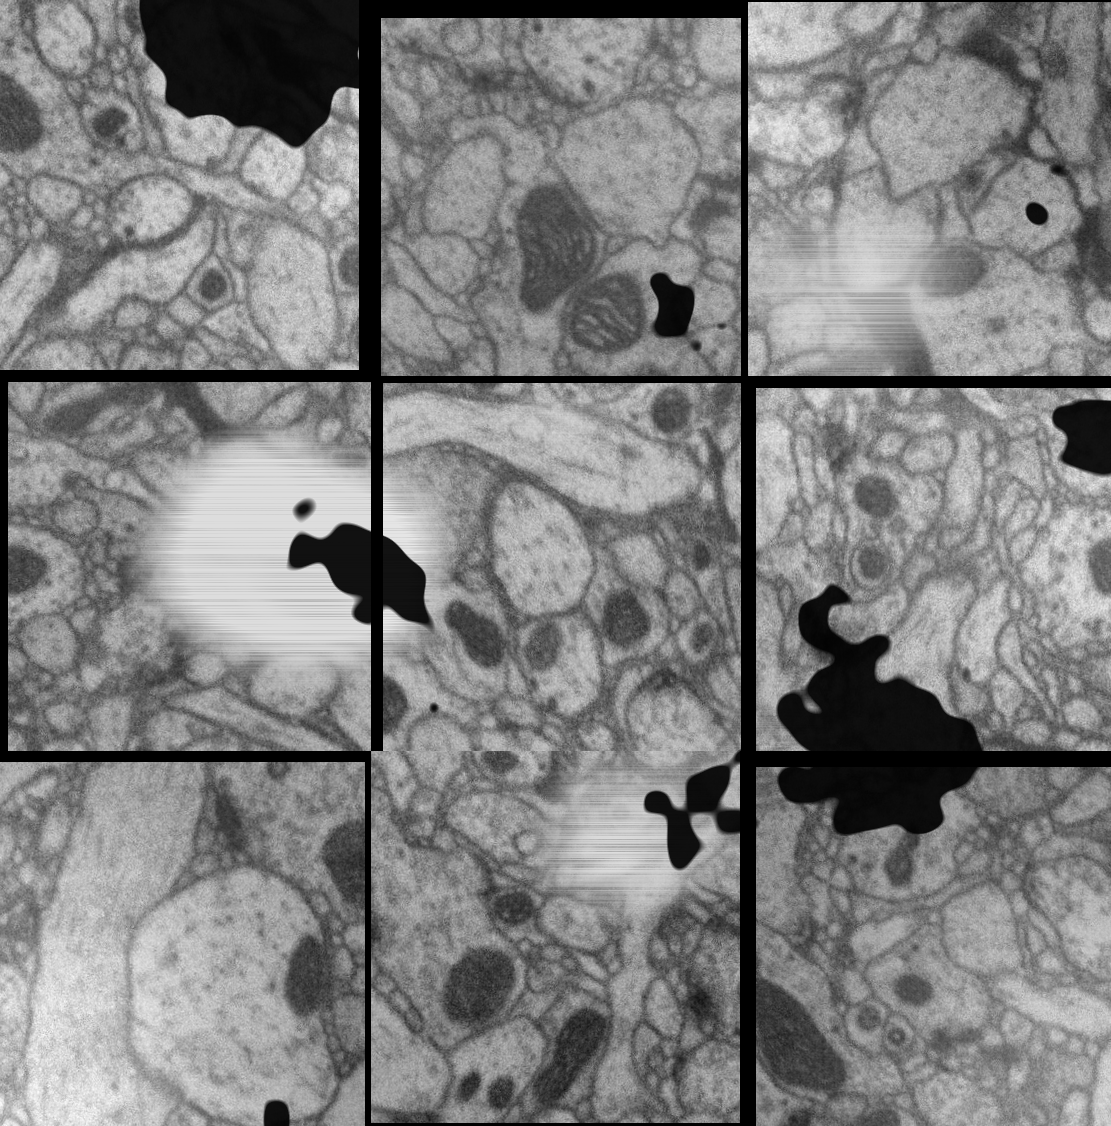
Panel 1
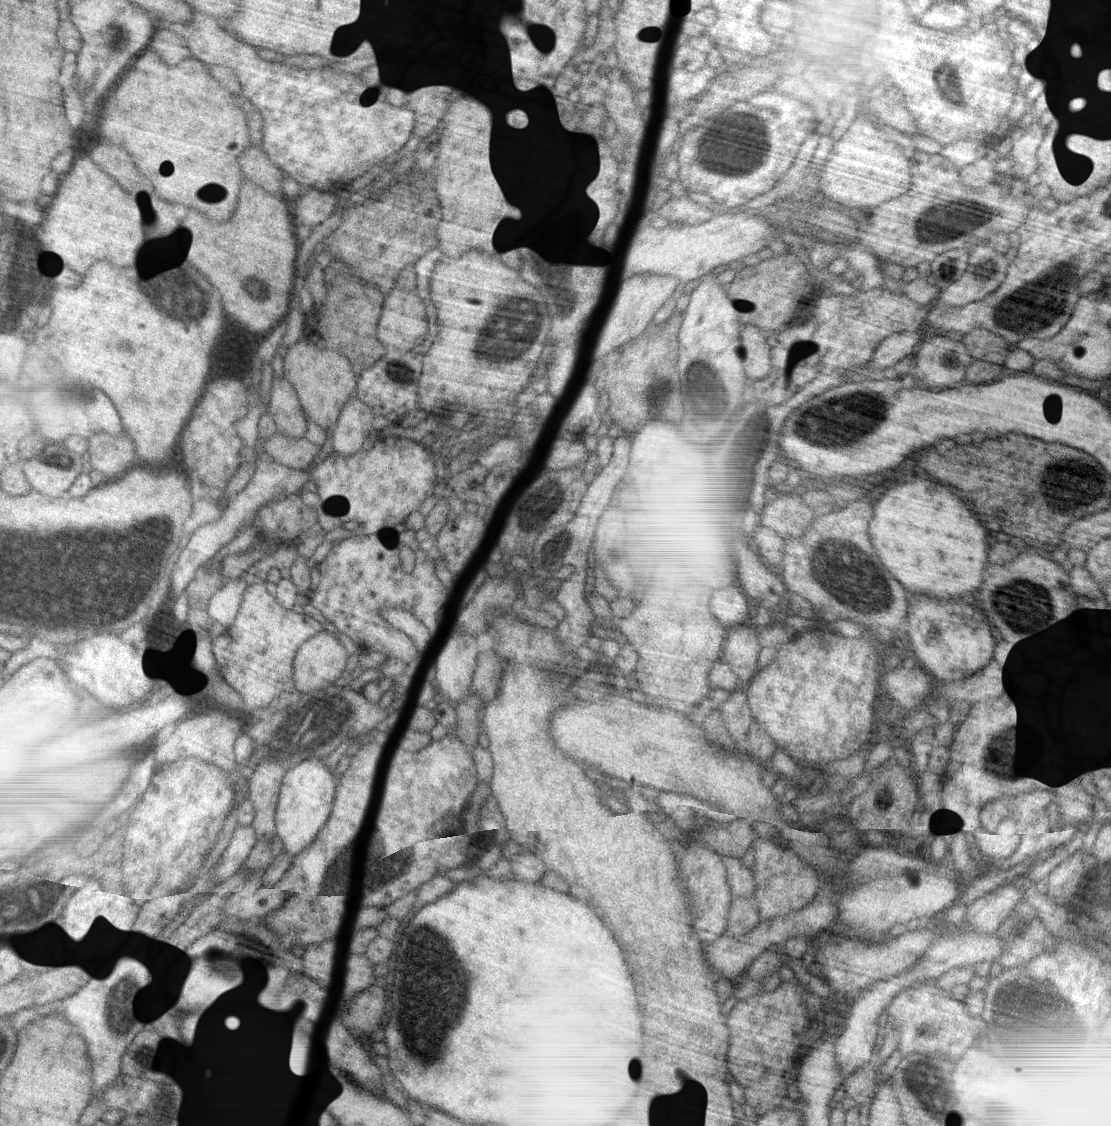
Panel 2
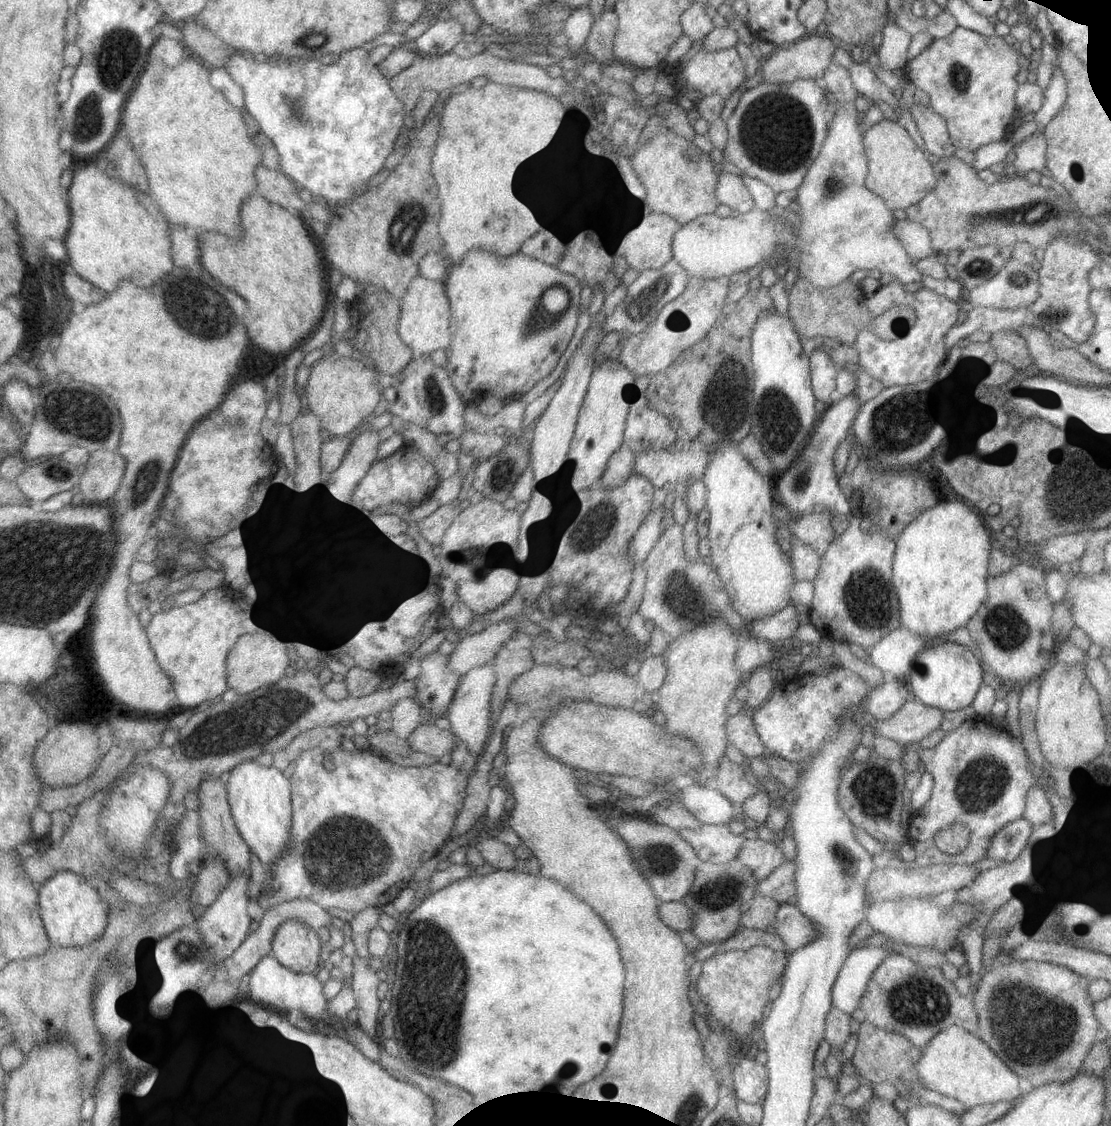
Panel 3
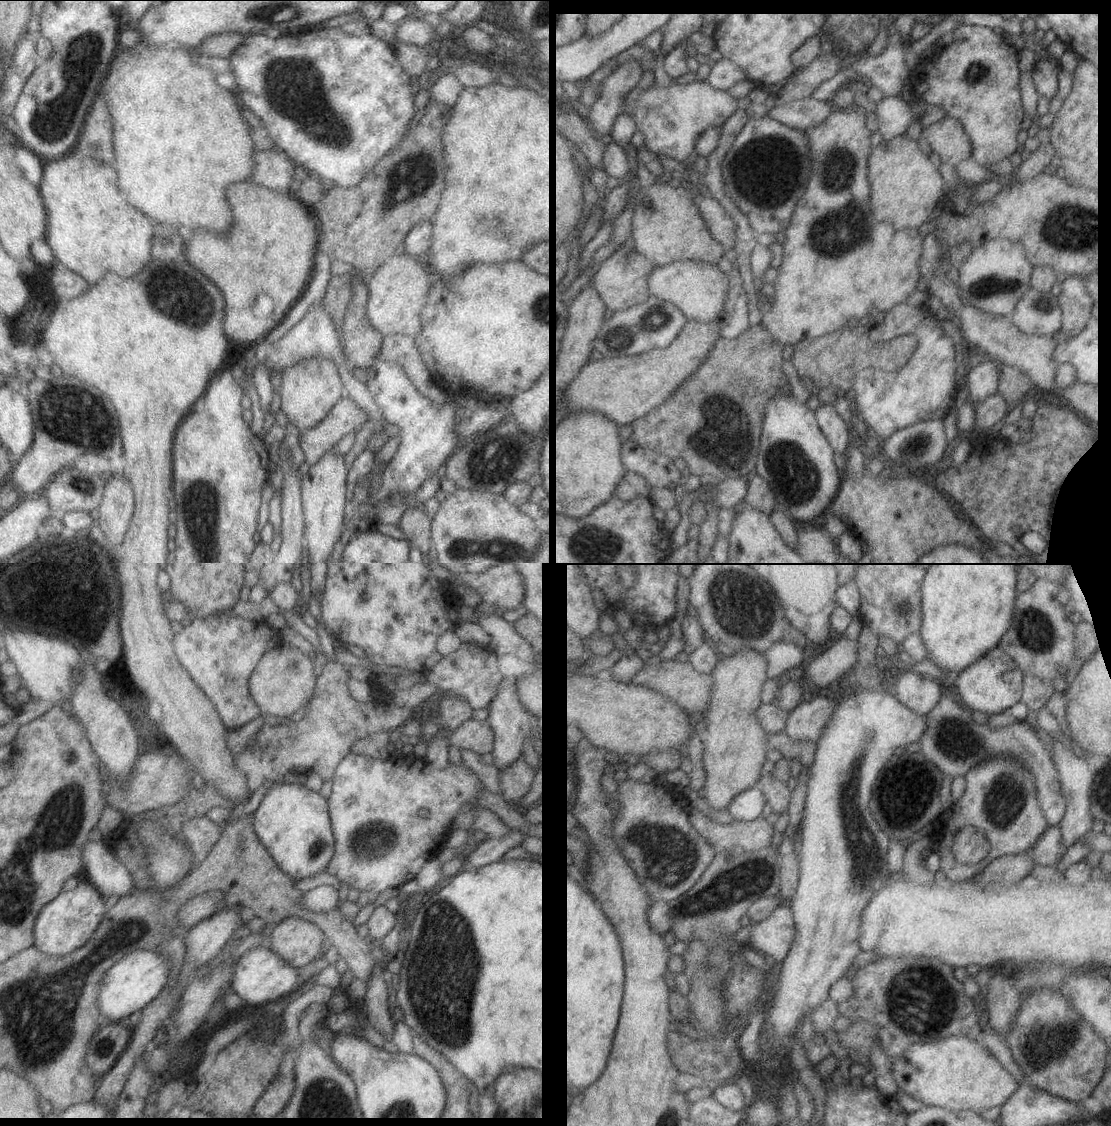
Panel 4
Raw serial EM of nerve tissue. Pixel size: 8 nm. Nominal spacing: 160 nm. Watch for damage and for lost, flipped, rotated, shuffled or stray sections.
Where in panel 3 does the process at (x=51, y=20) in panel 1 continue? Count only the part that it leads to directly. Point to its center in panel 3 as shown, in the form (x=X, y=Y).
(x=258, y=796)

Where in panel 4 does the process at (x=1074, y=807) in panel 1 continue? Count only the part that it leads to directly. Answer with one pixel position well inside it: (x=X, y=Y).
(x=771, y=18)

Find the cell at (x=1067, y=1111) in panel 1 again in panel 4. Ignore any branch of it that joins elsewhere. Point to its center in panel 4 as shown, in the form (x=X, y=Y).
(x=835, y=429)

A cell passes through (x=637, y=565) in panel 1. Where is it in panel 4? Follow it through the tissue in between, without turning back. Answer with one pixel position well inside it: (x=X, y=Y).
(x=814, y=547)

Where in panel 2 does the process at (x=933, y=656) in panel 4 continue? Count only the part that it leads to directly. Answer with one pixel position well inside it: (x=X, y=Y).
(x=929, y=545)

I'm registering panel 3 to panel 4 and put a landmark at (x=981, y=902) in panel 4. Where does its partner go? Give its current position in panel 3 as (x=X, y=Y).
(x=961, y=897)

